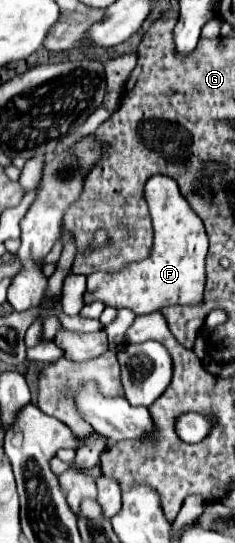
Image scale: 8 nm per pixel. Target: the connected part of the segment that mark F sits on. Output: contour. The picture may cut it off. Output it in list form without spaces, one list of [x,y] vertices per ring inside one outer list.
[[[154,175],[146,183],[146,201],[154,217],[154,255],[140,263],[132,263],[118,273],[88,275],[85,304],[102,301],[116,309],[130,309],[136,315],[160,311],[168,305],[196,305],[204,293],[204,259],[206,259],[206,231],[200,217],[194,215],[186,199],[180,195],[172,177]]]

